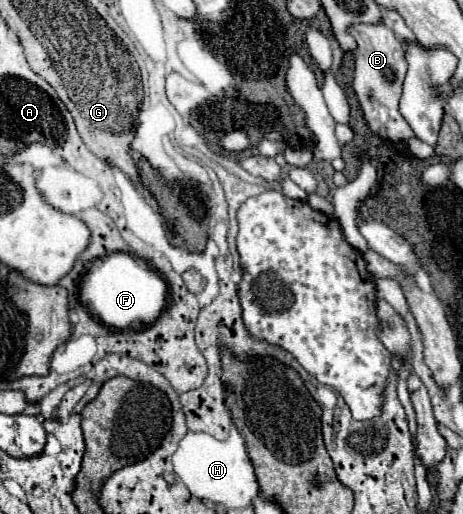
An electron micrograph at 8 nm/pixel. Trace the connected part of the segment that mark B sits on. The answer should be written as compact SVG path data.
M357 24L357 26L351 26L349 32L357 40L353 90L361 104L367 126L371 128L373 134L391 142L415 138L411 126L405 122L405 118L399 112L401 86L403 86L405 70L407 70L401 42L395 38L393 30L387 28L385 24Z

